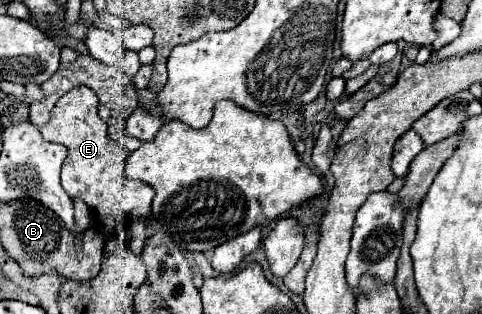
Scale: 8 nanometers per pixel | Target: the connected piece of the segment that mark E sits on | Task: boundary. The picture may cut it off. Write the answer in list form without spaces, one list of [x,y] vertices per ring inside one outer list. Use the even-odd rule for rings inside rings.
[[[78,85],[64,93],[52,113],[48,123],[40,127],[40,135],[46,141],[60,143],[68,149],[68,157],[62,165],[62,187],[68,193],[72,201],[80,199],[88,205],[94,221],[102,221],[106,217],[114,217],[120,221],[122,227],[130,227],[134,221],[144,219],[146,233],[152,237],[152,221],[150,221],[150,203],[154,199],[154,191],[150,185],[144,185],[142,181],[132,181],[124,173],[124,161],[126,153],[116,149],[116,141],[108,137],[106,123],[98,117],[98,105],[92,89]]]

